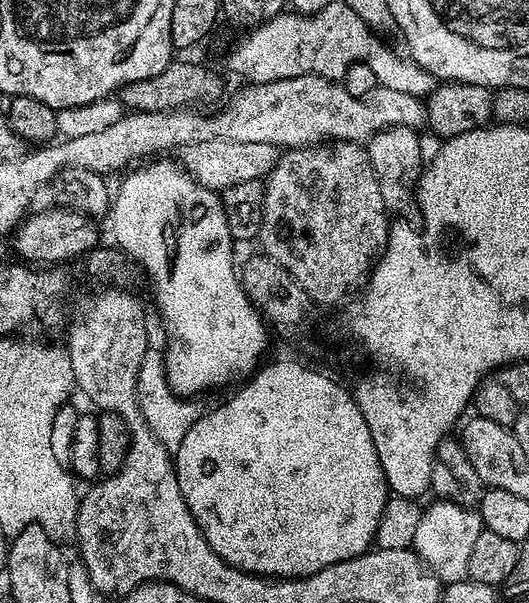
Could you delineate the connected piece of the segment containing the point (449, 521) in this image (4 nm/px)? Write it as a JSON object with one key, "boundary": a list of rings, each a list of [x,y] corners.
{"boundary":[[[436,500],[433,503],[432,507],[424,510],[412,546],[428,571],[440,579],[441,583],[457,582],[468,577],[470,556],[478,536],[485,529],[484,521],[480,519],[475,509],[467,506],[443,500]]]}

